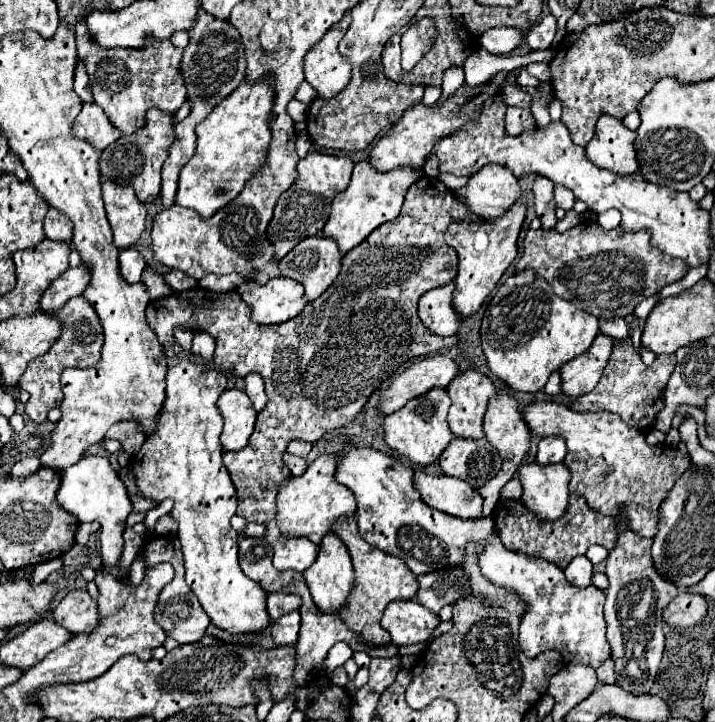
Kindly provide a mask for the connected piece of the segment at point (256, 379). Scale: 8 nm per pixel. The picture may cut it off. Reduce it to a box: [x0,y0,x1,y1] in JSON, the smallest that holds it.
[245,373,267,411]

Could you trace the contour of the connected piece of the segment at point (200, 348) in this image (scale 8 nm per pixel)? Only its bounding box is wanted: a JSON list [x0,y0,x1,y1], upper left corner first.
[191,331,215,361]

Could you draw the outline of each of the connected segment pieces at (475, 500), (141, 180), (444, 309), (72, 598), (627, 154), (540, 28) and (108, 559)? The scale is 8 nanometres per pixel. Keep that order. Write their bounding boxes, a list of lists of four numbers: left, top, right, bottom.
[[415,471,483,519],[99,107,175,203],[419,281,461,337],[51,589,99,635],[585,115,639,177],[527,15,557,49],[57,455,133,573]]

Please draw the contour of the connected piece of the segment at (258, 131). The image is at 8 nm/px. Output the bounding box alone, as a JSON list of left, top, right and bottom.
[175,79,275,219]

